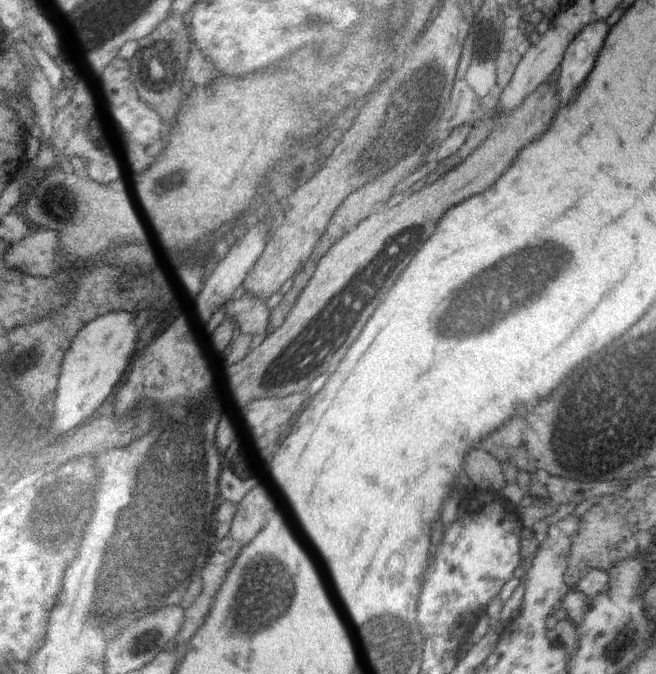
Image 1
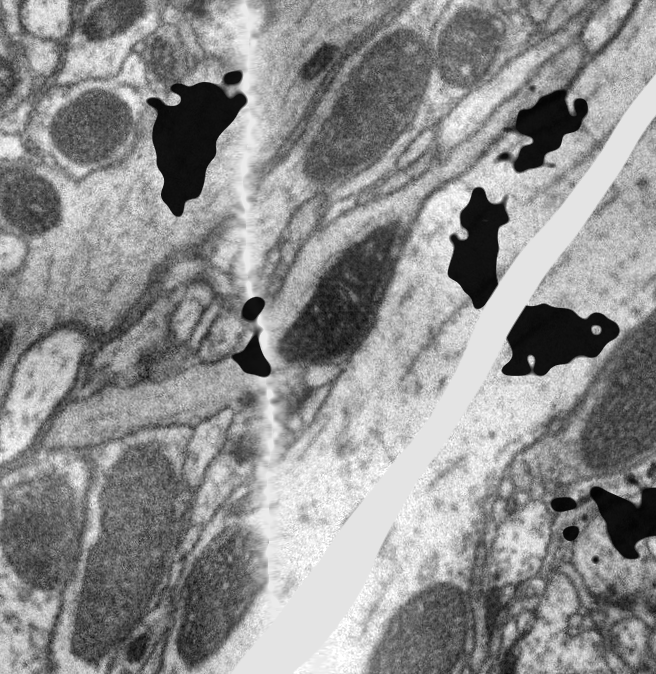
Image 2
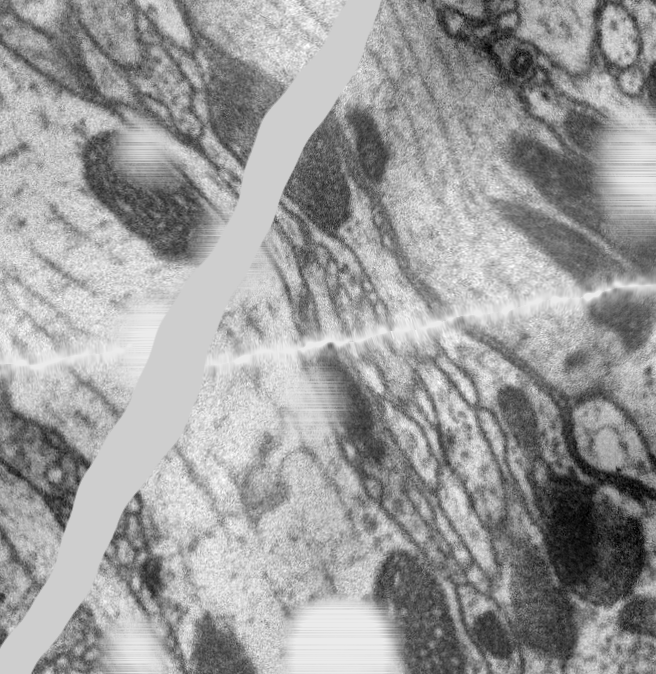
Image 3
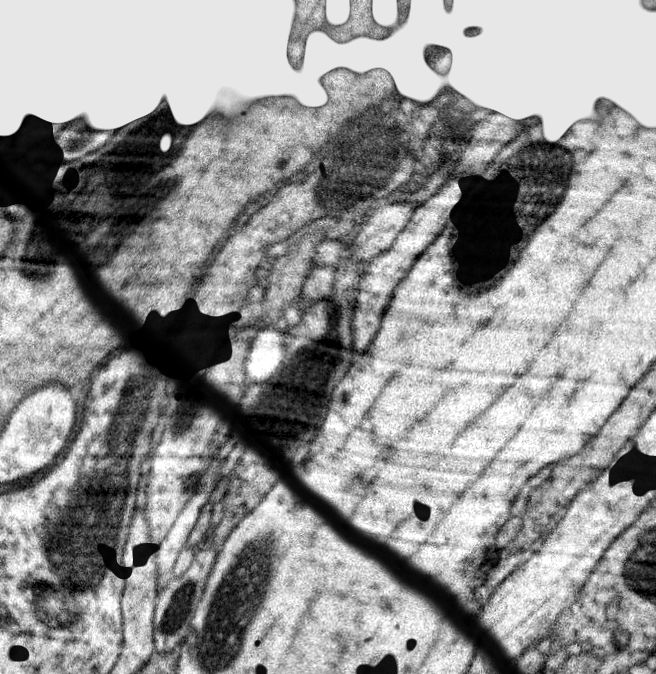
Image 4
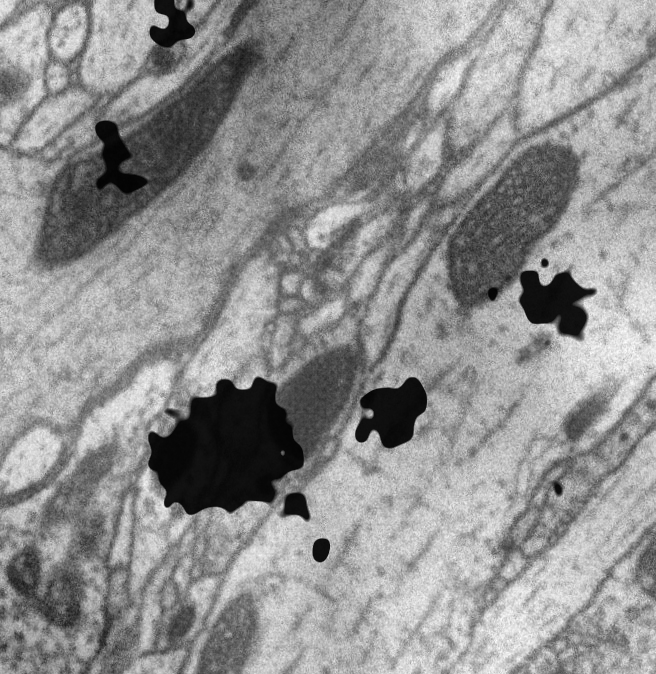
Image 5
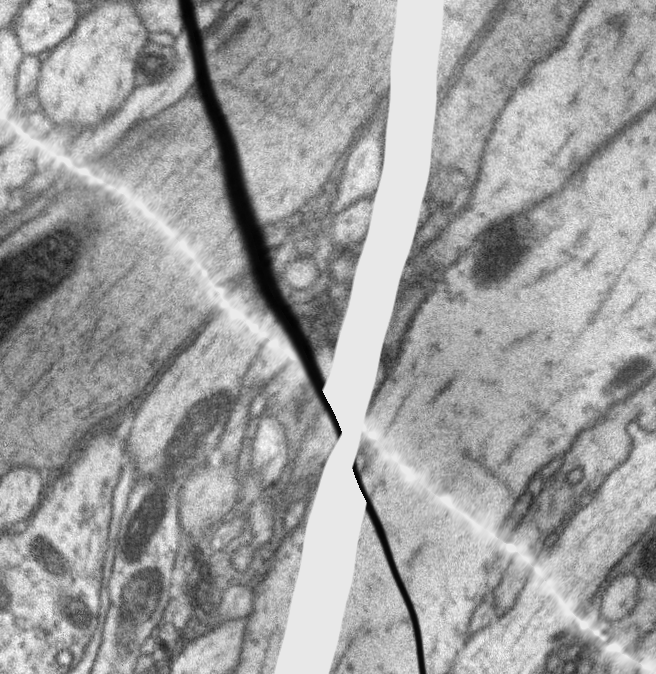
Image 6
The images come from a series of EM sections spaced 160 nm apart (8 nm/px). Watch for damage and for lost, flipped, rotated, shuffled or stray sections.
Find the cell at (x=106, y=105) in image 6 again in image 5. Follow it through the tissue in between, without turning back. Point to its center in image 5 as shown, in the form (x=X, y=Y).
(x=134, y=13)

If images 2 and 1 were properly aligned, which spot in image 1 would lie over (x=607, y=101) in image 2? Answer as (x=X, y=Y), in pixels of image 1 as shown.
(x=602, y=109)

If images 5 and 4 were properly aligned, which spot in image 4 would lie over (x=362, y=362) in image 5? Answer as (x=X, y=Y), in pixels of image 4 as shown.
(x=341, y=373)

